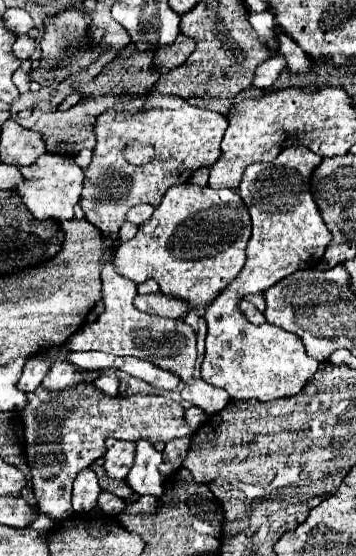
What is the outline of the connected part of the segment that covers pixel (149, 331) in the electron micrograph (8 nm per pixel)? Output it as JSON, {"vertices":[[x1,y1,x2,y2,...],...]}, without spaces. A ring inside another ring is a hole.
{"vertices":[[113,257,103,265,103,303,105,303,105,313,101,319,97,319,91,325,81,327,71,339,69,339,69,349,95,349,95,351,105,351,111,355,133,355,151,361,153,365,175,371,177,375,193,375,195,369,195,331,185,323,185,321,175,321,167,317,157,317,157,315,147,315,141,313,133,307,133,300,137,295,137,286,133,281,127,281,123,275,117,273],[169,347,169,349,167,349],[179,351,191,351,179,353]]}

